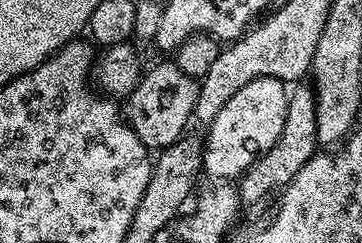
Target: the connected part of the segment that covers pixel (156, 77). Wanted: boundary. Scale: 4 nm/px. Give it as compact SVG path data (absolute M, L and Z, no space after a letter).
M175 62L160 63L141 74L140 83L123 100L122 114L149 149L163 149L185 134L184 126L195 116L199 92L199 82L182 73Z

